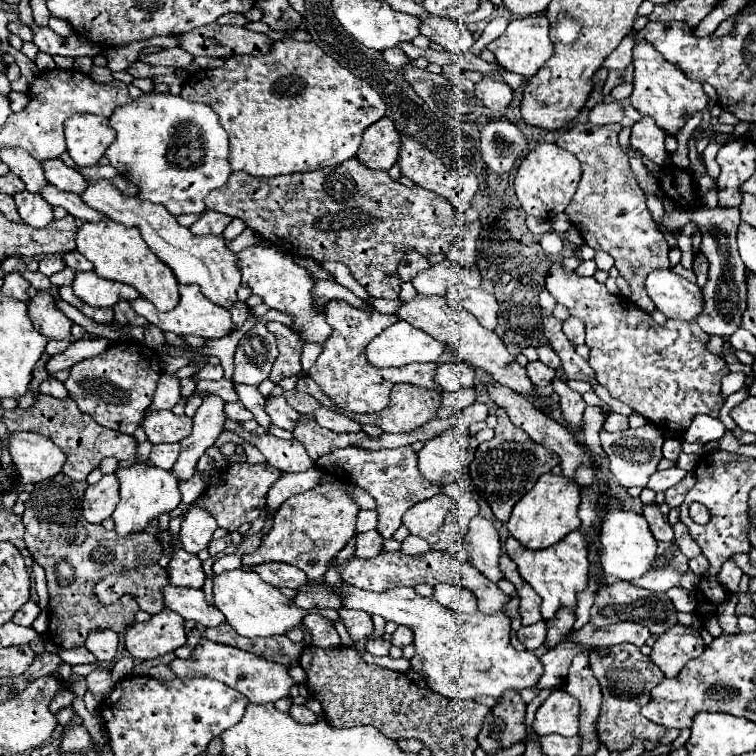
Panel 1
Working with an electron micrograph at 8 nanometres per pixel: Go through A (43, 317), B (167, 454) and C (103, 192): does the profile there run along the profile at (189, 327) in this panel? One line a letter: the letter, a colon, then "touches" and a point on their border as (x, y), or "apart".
A: apart
B: apart
C: touches (205, 295)

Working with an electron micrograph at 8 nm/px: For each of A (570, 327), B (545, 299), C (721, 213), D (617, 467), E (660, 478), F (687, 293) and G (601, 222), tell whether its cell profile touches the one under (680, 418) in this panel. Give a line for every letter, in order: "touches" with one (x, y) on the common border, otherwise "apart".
A: touches (582, 323)
B: touches (551, 295)
C: touches (703, 330)
D: touches (655, 424)
E: apart
F: touches (681, 322)
G: touches (637, 305)

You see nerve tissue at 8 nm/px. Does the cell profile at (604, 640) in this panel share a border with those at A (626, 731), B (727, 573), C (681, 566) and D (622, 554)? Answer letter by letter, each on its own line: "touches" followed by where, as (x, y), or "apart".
A: touches (625, 642)
B: apart
C: apart
D: apart

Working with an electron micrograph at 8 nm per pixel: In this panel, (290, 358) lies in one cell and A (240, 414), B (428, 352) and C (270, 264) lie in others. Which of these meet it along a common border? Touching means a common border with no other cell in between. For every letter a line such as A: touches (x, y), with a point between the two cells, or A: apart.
A: apart
B: apart
C: touches (296, 335)

